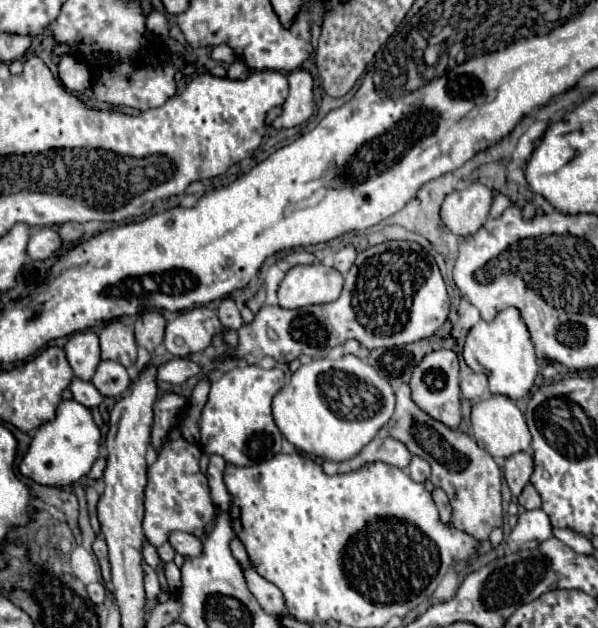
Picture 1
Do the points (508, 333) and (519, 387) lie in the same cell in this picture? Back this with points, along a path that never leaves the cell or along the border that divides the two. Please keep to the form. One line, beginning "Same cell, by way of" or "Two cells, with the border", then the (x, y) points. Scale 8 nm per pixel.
Same cell, by way of (504, 356)

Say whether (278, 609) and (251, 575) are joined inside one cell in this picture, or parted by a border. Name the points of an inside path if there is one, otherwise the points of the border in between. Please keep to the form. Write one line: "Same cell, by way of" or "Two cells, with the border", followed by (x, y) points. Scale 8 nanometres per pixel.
Same cell, by way of (271, 608)

